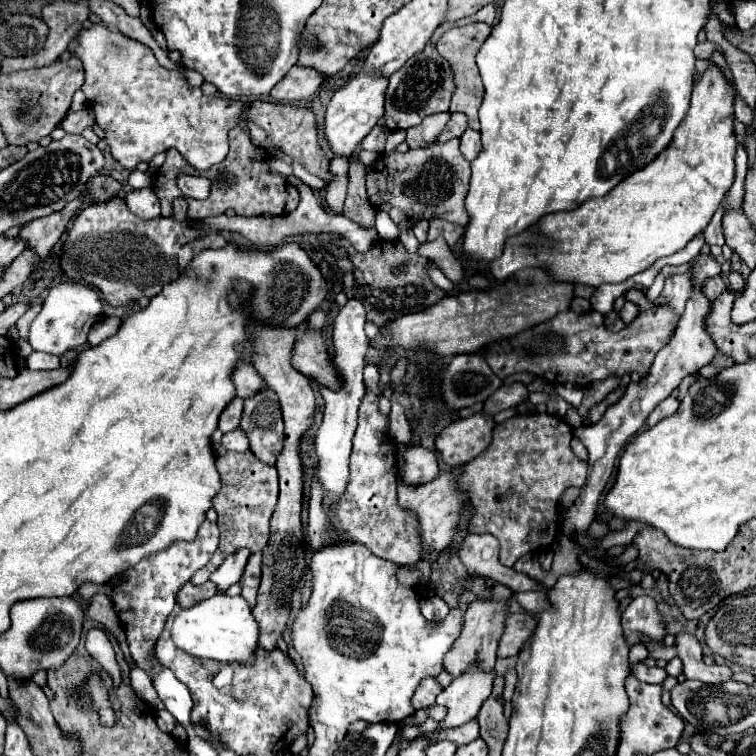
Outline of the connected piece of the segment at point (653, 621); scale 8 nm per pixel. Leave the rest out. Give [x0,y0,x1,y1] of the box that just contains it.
[622,596,664,644]

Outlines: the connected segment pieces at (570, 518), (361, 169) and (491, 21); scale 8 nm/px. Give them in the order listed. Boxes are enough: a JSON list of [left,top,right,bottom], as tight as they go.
[[562,256,720,540],[344,144,374,224],[378,4,496,130]]

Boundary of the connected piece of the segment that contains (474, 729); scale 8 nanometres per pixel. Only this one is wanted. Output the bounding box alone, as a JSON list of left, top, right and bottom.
[422,720,478,746]

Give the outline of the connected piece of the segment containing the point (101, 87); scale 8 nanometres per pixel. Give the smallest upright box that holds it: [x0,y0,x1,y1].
[74,24,244,170]

